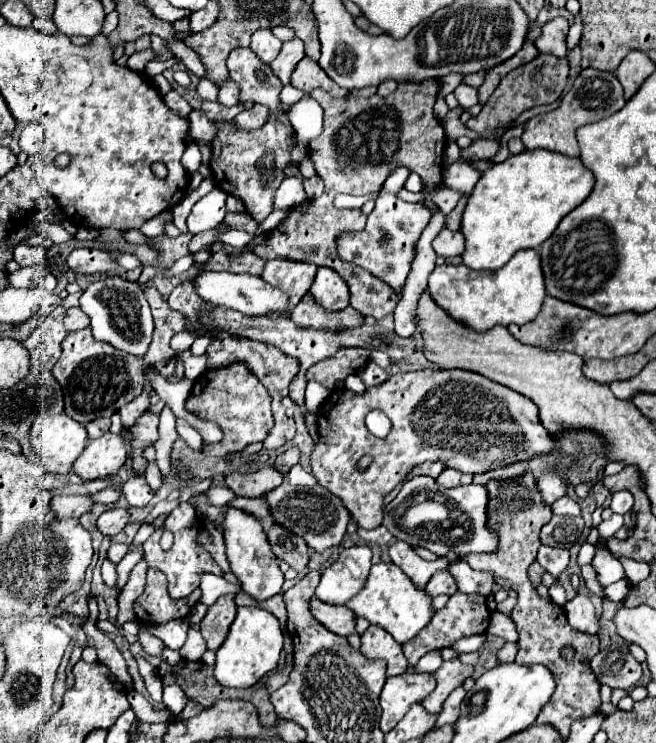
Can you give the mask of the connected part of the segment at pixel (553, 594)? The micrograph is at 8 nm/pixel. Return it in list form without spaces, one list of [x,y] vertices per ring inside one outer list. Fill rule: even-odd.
[[[560,582],[552,584],[552,586],[549,588],[549,594],[551,600],[560,606],[563,606],[567,602],[565,590]]]

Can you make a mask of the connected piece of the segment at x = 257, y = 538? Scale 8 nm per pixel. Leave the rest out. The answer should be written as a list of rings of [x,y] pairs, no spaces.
[[[226,506],[224,542],[226,542],[226,552],[228,552],[228,562],[232,566],[232,572],[238,578],[238,582],[246,594],[250,594],[256,600],[266,600],[280,592],[280,588],[284,584],[284,574],[280,572],[278,560],[270,550],[262,524],[254,516]]]

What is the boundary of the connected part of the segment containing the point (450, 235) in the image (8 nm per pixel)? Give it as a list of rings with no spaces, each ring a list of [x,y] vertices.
[[[442,228],[442,232],[434,238],[432,248],[438,256],[460,256],[464,252],[464,238],[460,232],[452,232],[448,228]]]

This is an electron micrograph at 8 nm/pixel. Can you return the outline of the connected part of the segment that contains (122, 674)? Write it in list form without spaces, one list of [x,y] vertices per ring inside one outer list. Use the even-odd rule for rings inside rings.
[[[92,596],[88,601],[88,608],[90,616],[86,624],[84,624],[84,632],[88,634],[88,646],[94,646],[96,652],[98,652],[98,662],[110,666],[112,674],[126,686],[132,686],[132,678],[128,674],[128,668],[126,668],[126,662],[122,658],[122,654],[118,652],[116,644],[102,632],[96,628],[96,621],[98,619],[98,605],[96,597]]]

